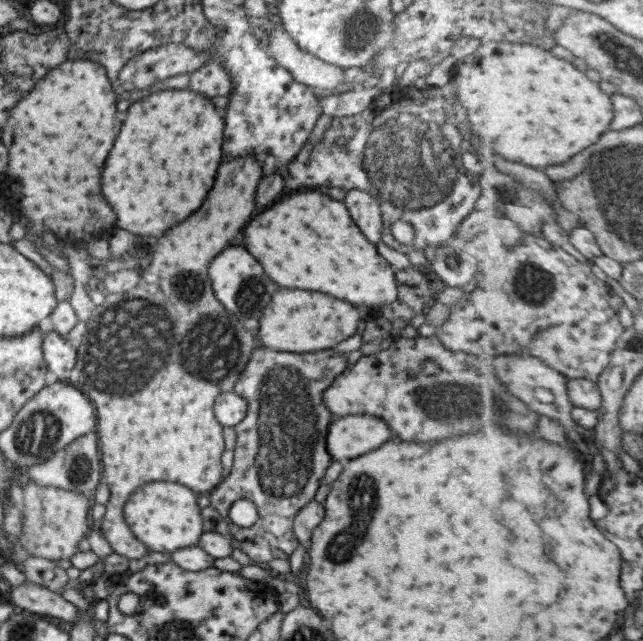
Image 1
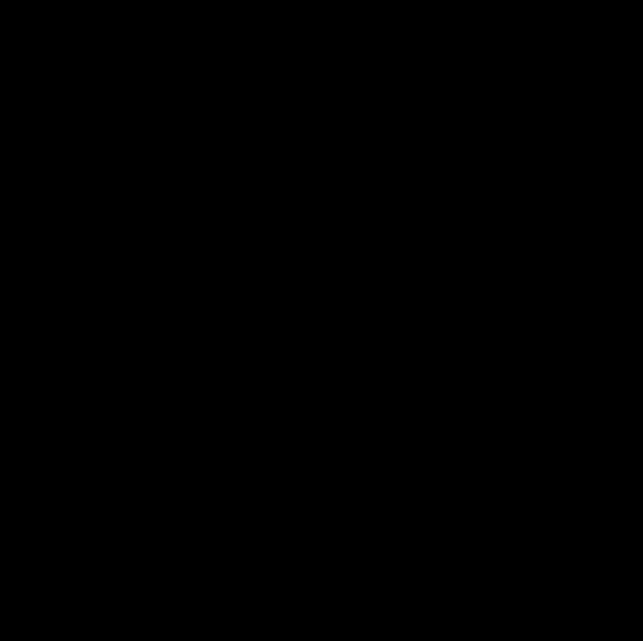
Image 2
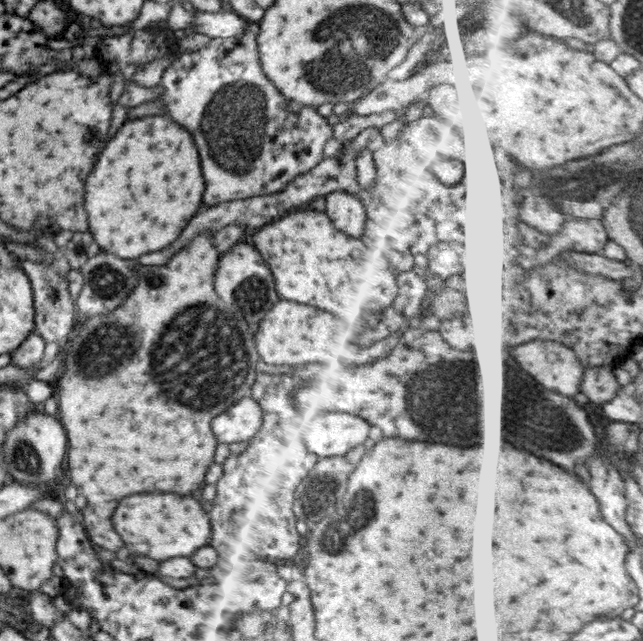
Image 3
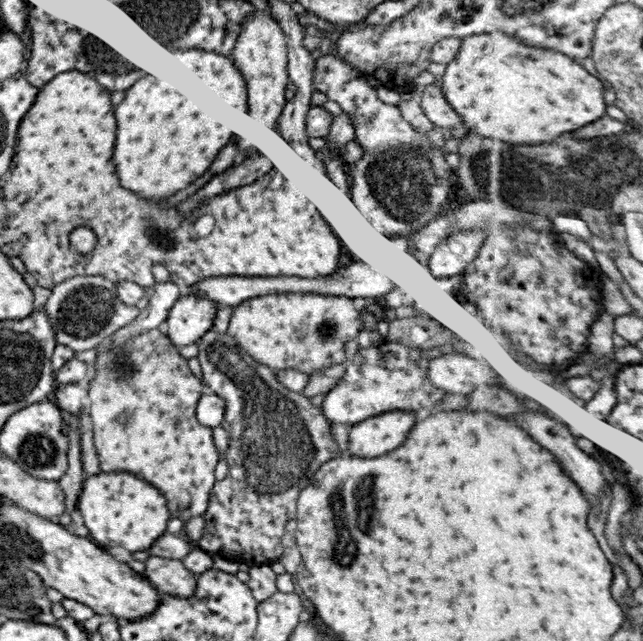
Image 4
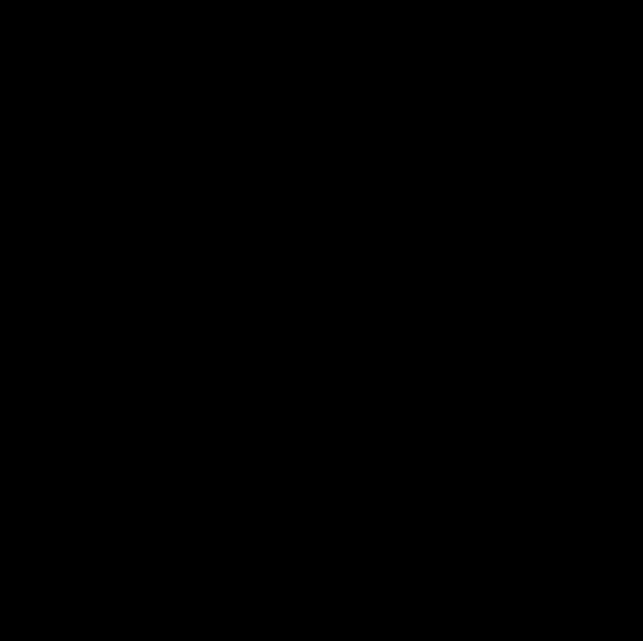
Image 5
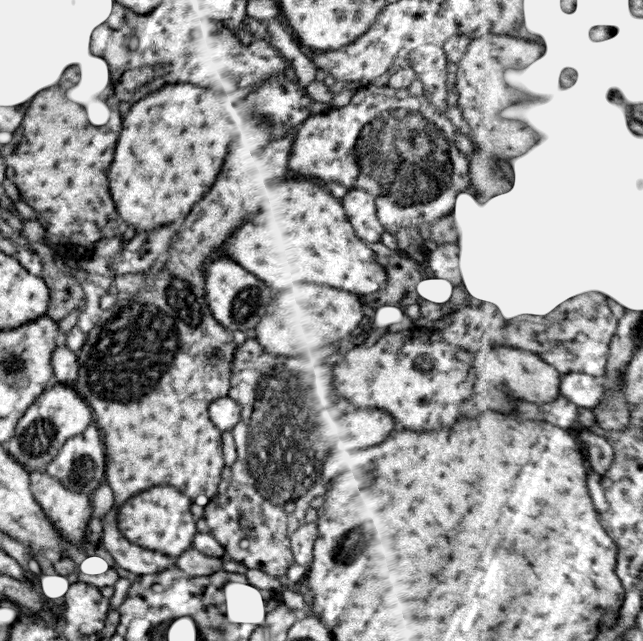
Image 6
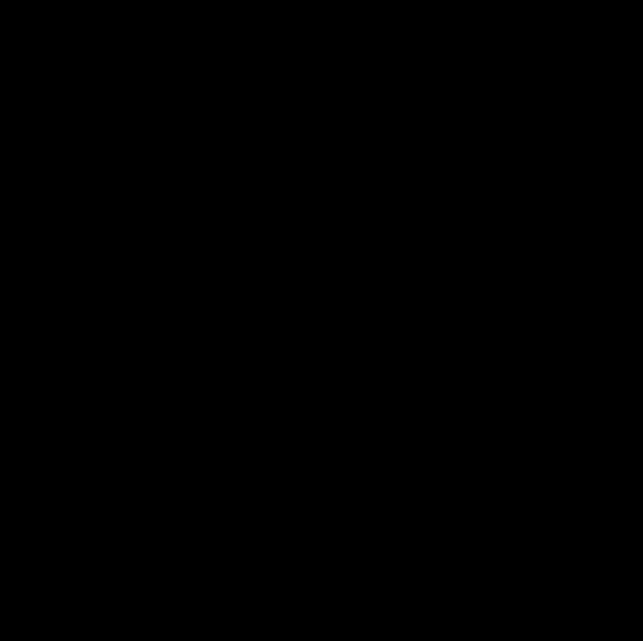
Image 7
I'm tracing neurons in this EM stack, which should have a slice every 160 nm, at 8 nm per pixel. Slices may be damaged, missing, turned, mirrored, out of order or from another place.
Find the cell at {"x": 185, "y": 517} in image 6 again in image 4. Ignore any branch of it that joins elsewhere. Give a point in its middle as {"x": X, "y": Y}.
{"x": 118, "y": 510}

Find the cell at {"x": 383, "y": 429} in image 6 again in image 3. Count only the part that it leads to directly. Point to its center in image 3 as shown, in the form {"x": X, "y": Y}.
{"x": 332, "y": 435}

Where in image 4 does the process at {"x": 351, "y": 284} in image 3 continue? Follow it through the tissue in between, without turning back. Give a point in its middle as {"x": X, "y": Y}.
{"x": 63, "y": 178}

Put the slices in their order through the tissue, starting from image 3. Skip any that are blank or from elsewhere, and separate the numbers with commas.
3, 1, 6, 4

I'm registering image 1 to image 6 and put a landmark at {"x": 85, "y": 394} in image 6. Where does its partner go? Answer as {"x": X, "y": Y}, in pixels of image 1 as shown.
{"x": 83, "y": 388}

